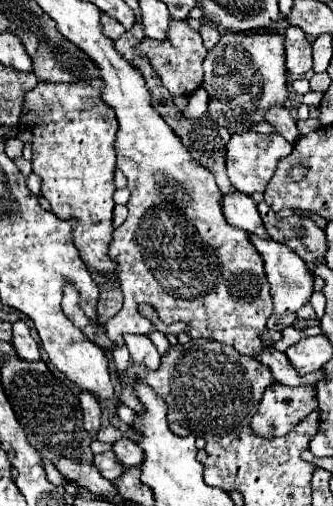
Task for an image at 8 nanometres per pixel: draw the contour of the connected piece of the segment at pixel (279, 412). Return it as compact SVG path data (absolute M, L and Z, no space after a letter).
M275 383L263 393L259 409L251 419L251 429L261 437L285 435L315 407L315 387L287 387Z

